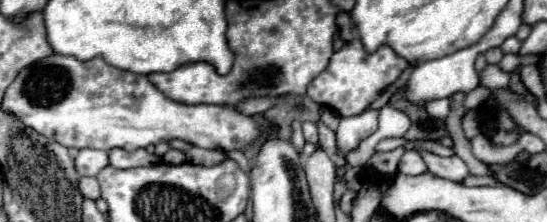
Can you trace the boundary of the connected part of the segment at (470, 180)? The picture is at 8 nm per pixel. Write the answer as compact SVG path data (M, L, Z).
M469 175L465 181L461 181L463 185L467 185L467 187L479 187L479 185L489 185L489 187L497 187L497 185L503 185L501 181L497 181L497 179L493 179L493 177L473 177L473 175Z

